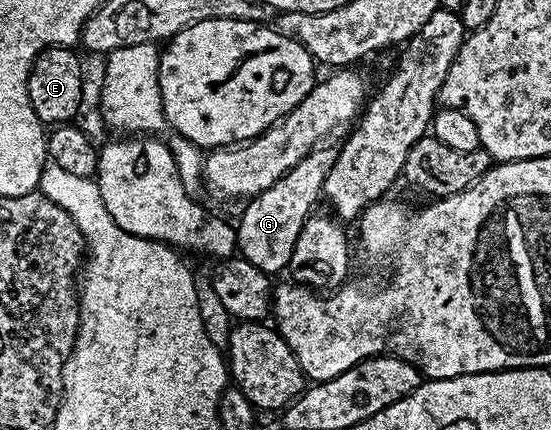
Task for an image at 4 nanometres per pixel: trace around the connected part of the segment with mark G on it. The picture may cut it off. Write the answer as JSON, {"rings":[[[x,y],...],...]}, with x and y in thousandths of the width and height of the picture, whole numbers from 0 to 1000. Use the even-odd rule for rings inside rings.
{"rings":[[[581,340],[563,353],[532,395],[525,395],[488,442],[454,458],[446,467],[448,486],[430,519],[430,586],[466,628],[486,637],[501,637],[523,621],[528,593],[539,572],[539,553],[554,526],[559,502],[566,500],[570,479],[583,465],[586,426],[604,386],[612,353],[604,342]]]}

